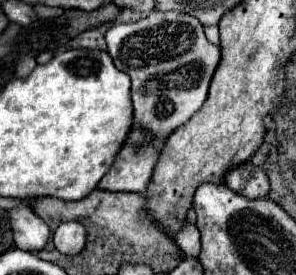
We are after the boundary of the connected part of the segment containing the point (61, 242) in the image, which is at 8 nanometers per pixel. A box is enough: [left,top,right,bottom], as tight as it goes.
[54,222,86,254]

